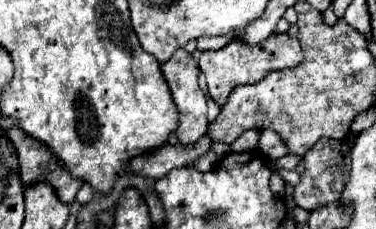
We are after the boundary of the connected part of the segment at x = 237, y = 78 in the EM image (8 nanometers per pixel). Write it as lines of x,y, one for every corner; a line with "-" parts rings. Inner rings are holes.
286,32
284,34
272,34
268,40
260,42
258,46
246,46
238,38
230,42
228,46
220,50
206,50
202,52
198,66
202,74
206,76
212,100
222,108
230,96
230,92
240,86
240,84
256,84
260,82
268,72
272,70
282,70
282,68
292,68
302,62
302,50
298,38
290,38

